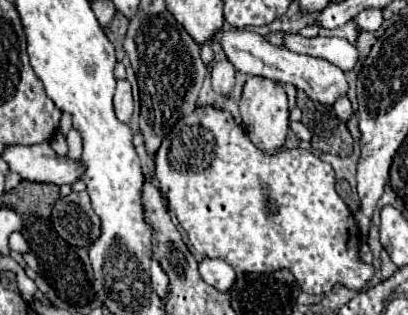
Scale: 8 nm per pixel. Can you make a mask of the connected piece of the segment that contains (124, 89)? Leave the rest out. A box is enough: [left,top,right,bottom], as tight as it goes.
[114,79,134,123]

